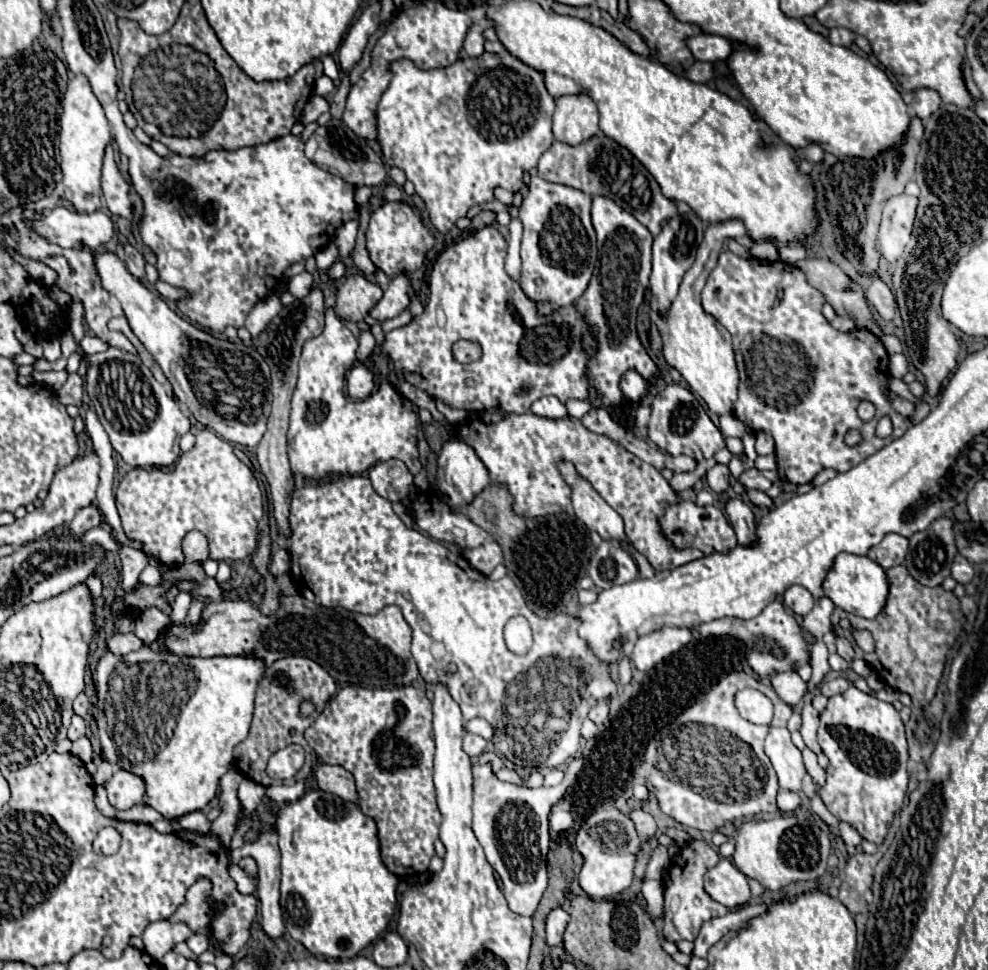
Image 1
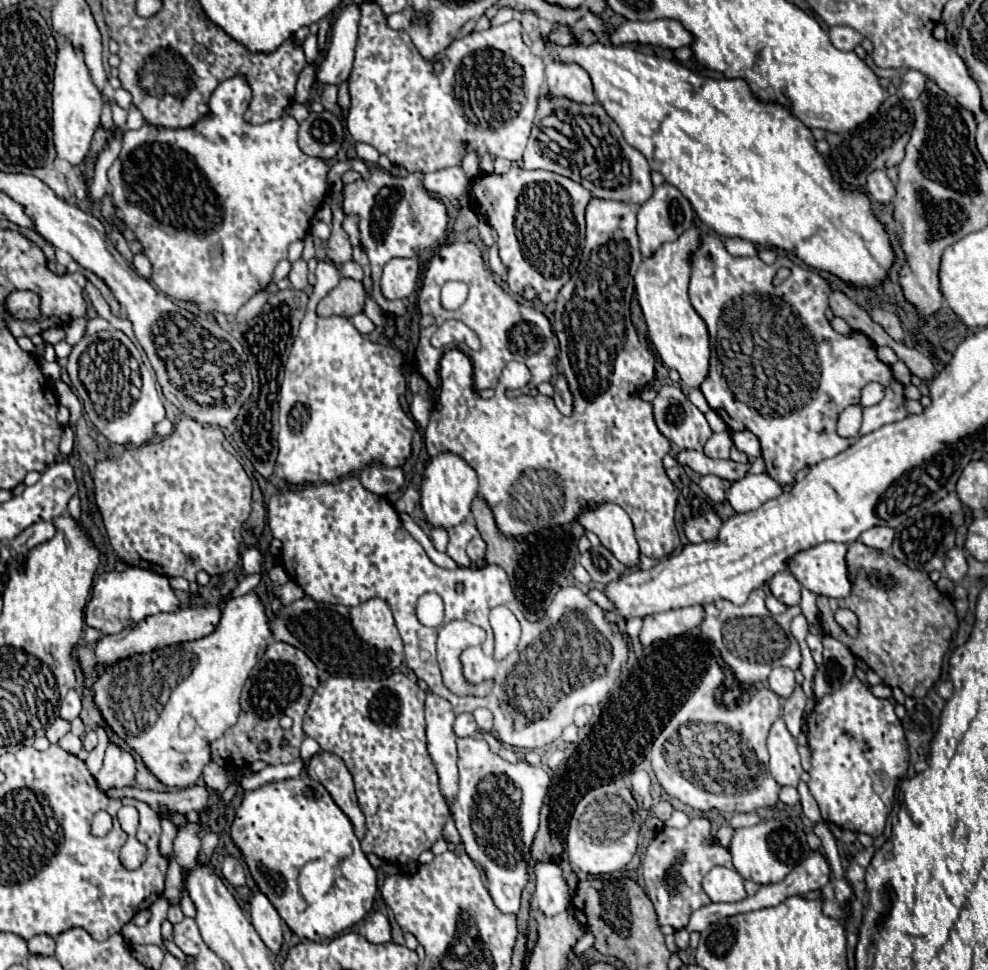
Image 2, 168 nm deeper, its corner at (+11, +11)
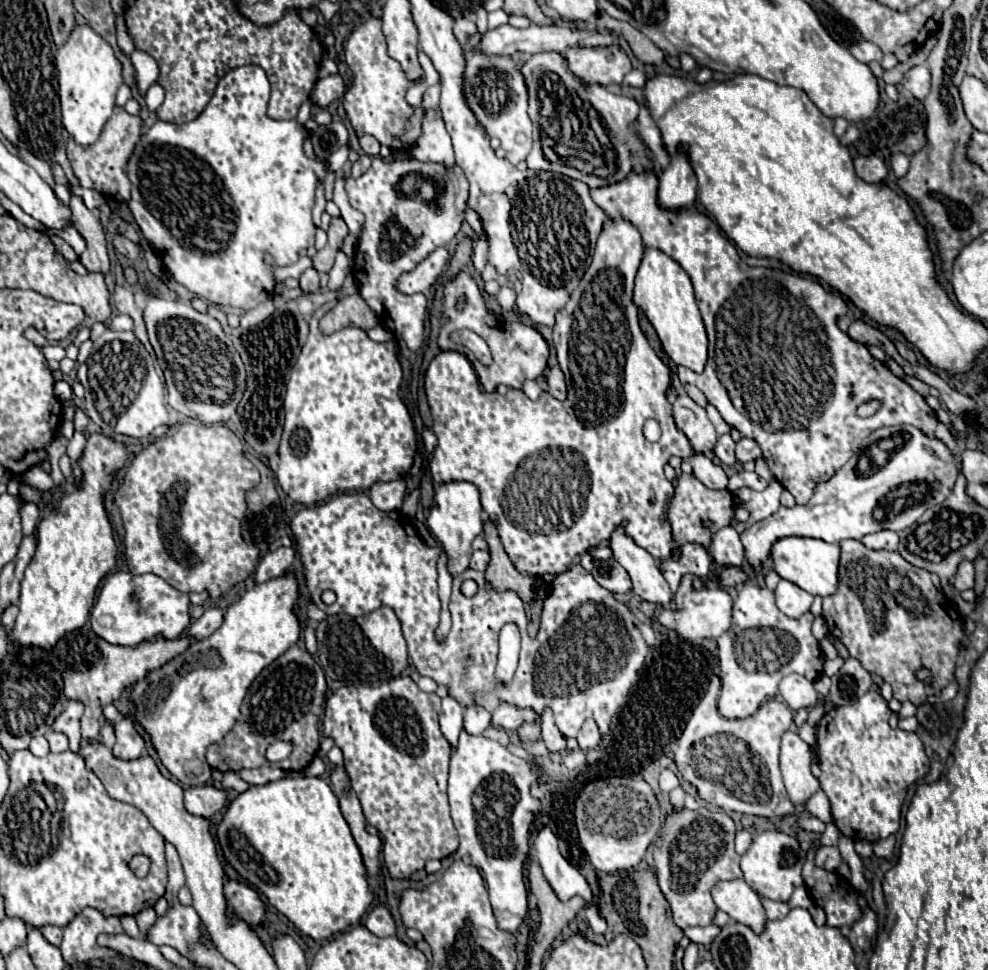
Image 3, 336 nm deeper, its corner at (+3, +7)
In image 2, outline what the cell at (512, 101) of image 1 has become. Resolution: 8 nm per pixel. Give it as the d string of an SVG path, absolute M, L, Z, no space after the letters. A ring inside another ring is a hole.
M363 1L359 13L355 63L349 77L351 109L347 117L347 129L355 141L373 145L379 153L387 155L391 163L397 163L407 171L421 173L461 165L463 141L467 143L467 151L475 149L479 155L489 151L493 157L521 161L537 109L537 95L545 81L545 63L523 43L521 23L517 19L487 31L473 31L467 37L453 41L435 57L443 61L443 71L435 73L433 63L427 63L421 57L409 35L387 25L387 19L375 1Z

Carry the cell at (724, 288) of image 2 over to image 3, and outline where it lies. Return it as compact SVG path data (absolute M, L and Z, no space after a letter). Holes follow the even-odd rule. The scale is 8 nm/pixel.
M641 173L627 177L619 185L607 189L591 189L593 201L609 215L631 221L643 237L643 245L661 249L673 257L691 277L695 299L709 335L709 361L703 373L691 373L679 367L681 383L697 385L707 401L715 405L721 417L755 439L775 479L795 497L797 503L807 503L815 485L845 465L859 449L861 441L883 427L883 423L905 423L933 435L937 417L925 399L903 379L895 377L889 367L871 357L865 345L853 341L837 327L837 317L847 313L847 303L835 291L827 291L819 281L807 279L793 271L769 267L749 267L741 261L735 245L721 235L721 229L695 209L683 213L667 213L657 205L657 175ZM867 401L879 401L881 409L861 419L857 407Z

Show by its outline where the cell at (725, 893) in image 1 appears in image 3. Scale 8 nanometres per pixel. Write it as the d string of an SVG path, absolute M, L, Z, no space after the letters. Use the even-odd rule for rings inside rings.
M745 879L719 881L711 889L717 909L725 911L731 919L751 925L751 929L763 929L765 911L759 901L759 895L745 883Z

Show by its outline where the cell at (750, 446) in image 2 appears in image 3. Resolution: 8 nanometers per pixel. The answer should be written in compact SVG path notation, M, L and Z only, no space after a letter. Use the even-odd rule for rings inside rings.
M743 437L739 443L737 443L737 449L735 449L735 455L741 463L747 463L747 461L755 461L755 459L761 459L763 453L761 453L761 447L753 441L753 439L747 439Z

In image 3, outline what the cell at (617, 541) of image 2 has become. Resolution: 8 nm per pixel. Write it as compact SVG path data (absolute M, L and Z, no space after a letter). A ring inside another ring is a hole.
M627 521L619 523L611 535L613 557L627 569L633 581L633 591L641 599L659 603L661 607L669 609L675 603L671 599L671 591L663 573L655 565L655 559L625 533L625 525Z

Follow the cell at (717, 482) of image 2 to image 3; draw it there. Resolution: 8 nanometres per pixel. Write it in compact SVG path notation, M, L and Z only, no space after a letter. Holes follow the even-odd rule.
M695 455L691 459L691 467L693 467L693 475L709 489L727 489L727 475L721 467L713 465L711 459L707 459L705 455Z

